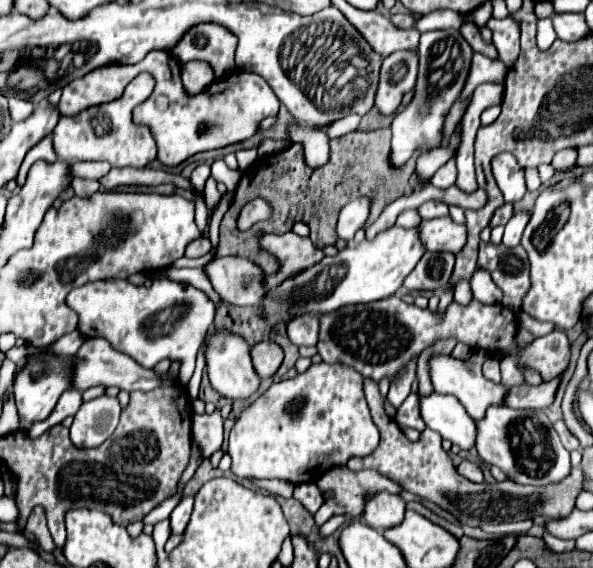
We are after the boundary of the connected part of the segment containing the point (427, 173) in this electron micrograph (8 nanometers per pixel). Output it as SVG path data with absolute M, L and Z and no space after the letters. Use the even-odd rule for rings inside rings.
M452 134L452 140L450 140L448 148L430 148L430 150L422 152L418 162L416 162L416 172L420 174L420 178L430 180L434 176L434 172L452 158L458 144L460 144L460 136Z

